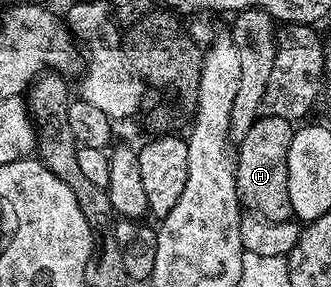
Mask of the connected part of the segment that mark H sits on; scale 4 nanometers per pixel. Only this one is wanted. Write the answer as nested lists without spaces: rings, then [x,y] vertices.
[[[260,116],[253,123],[253,127],[249,127],[249,135],[245,135],[243,140],[238,142],[235,178],[239,203],[246,212],[256,213],[274,221],[292,220],[287,160],[289,159],[289,143],[294,134],[292,122],[280,117]]]

